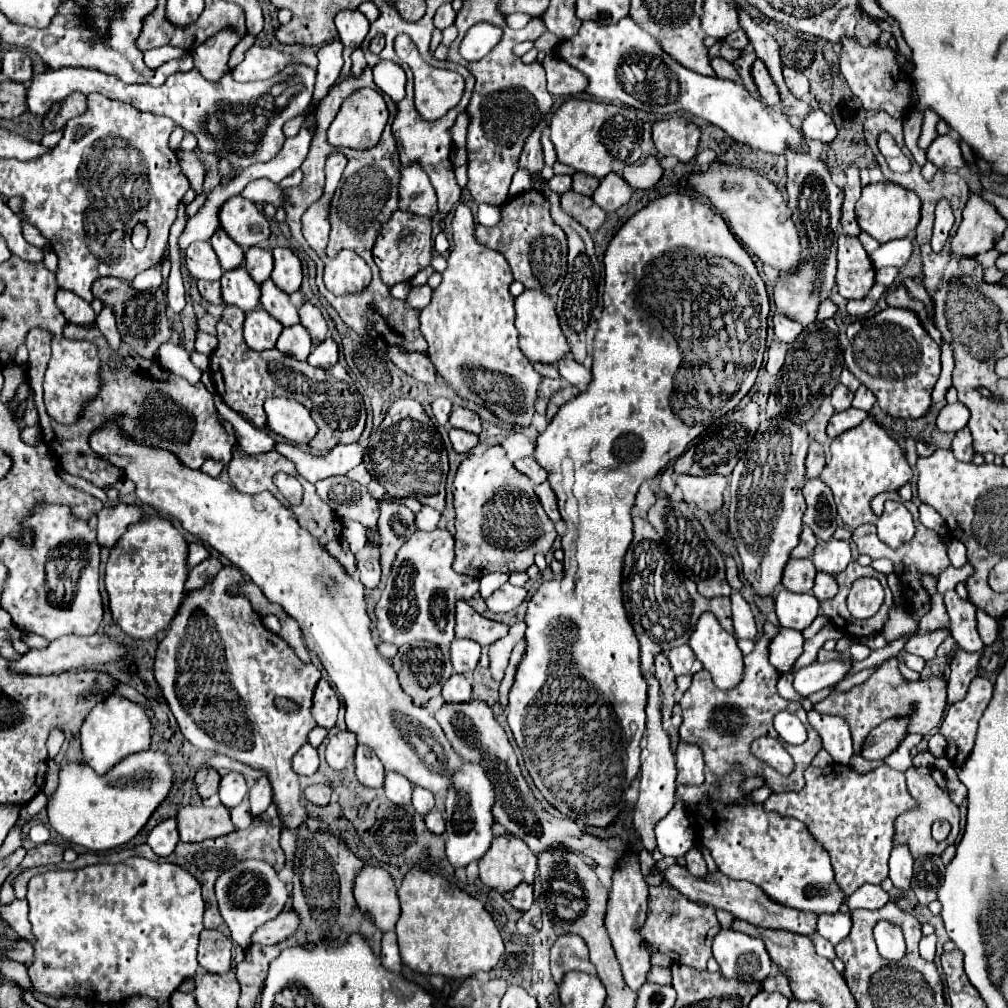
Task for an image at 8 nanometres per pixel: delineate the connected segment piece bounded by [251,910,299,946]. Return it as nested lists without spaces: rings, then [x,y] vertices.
[[[285,910],[285,912],[281,912],[281,916],[277,916],[275,920],[265,922],[263,926],[259,926],[259,928],[253,932],[251,944],[261,944],[261,946],[277,944],[277,942],[285,940],[289,934],[293,934],[293,930],[297,930],[297,926],[299,926],[297,912]]]

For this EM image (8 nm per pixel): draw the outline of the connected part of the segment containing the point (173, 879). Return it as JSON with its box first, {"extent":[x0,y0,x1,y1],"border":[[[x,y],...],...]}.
{"extent":[27,858,203,1004],"border":[[[129,858],[121,864],[97,864],[87,866],[81,870],[55,870],[55,872],[43,872],[31,878],[29,890],[27,890],[27,902],[29,902],[29,922],[31,932],[35,936],[35,954],[33,960],[27,962],[27,974],[33,984],[33,988],[45,996],[63,998],[63,996],[77,996],[85,1000],[99,1000],[107,1004],[123,1004],[131,996],[149,996],[159,1002],[165,1002],[171,992],[175,992],[185,978],[191,978],[197,970],[197,944],[199,944],[199,932],[203,930],[203,898],[201,898],[201,886],[195,876],[191,876],[185,868],[177,864],[157,864],[149,862],[145,858]]]}

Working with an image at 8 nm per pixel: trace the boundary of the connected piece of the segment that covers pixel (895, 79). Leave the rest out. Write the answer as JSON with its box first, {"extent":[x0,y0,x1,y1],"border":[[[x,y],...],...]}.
{"extent":[841,36,911,118],"border":[[[855,36],[841,38],[841,74],[845,76],[851,92],[861,100],[865,112],[887,112],[891,118],[905,116],[905,84],[911,84],[911,78],[897,64],[897,52],[891,46],[879,46],[877,42],[863,46]]]}

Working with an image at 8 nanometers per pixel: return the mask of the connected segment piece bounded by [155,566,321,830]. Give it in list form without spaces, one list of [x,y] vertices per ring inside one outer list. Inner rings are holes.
[[[225,566],[225,568],[219,572],[219,576],[213,580],[213,584],[209,584],[205,590],[187,594],[185,602],[181,604],[179,614],[177,614],[177,616],[173,618],[173,622],[171,622],[171,628],[167,630],[165,638],[159,642],[157,656],[155,656],[155,680],[157,680],[157,684],[161,686],[161,692],[163,692],[163,696],[167,698],[169,708],[171,708],[173,716],[177,718],[177,724],[179,724],[183,736],[185,736],[193,746],[197,746],[197,748],[201,748],[201,750],[213,750],[213,752],[225,754],[225,756],[235,758],[235,760],[239,760],[239,762],[243,762],[243,764],[247,764],[247,766],[251,766],[251,768],[259,768],[259,770],[265,770],[265,772],[271,774],[271,776],[269,776],[269,782],[271,782],[271,786],[273,786],[273,800],[275,800],[273,804],[279,808],[279,814],[281,814],[285,826],[287,826],[289,830],[297,830],[297,828],[307,820],[307,810],[305,810],[305,806],[299,802],[299,800],[301,800],[299,776],[293,772],[291,760],[293,760],[293,756],[297,754],[297,750],[307,742],[307,734],[317,726],[315,720],[313,720],[313,716],[311,716],[311,700],[313,700],[315,686],[317,686],[317,682],[319,682],[319,678],[321,678],[321,672],[319,672],[313,664],[305,664],[305,662],[293,652],[293,648],[289,648],[289,644],[285,644],[279,636],[275,636],[273,632],[269,632],[269,630],[263,626],[261,616],[253,610],[249,598],[245,598],[245,596],[241,596],[241,594],[233,596],[233,594],[229,592],[231,586],[235,586],[235,584],[239,584],[239,582],[243,582],[243,580],[245,580],[245,578],[243,578],[243,574],[241,574],[239,568],[235,568],[235,566]],[[277,696],[285,696],[287,700],[295,702],[295,704],[299,706],[299,710],[297,710],[297,712],[279,710],[279,708],[275,706],[275,698],[277,698]]]

